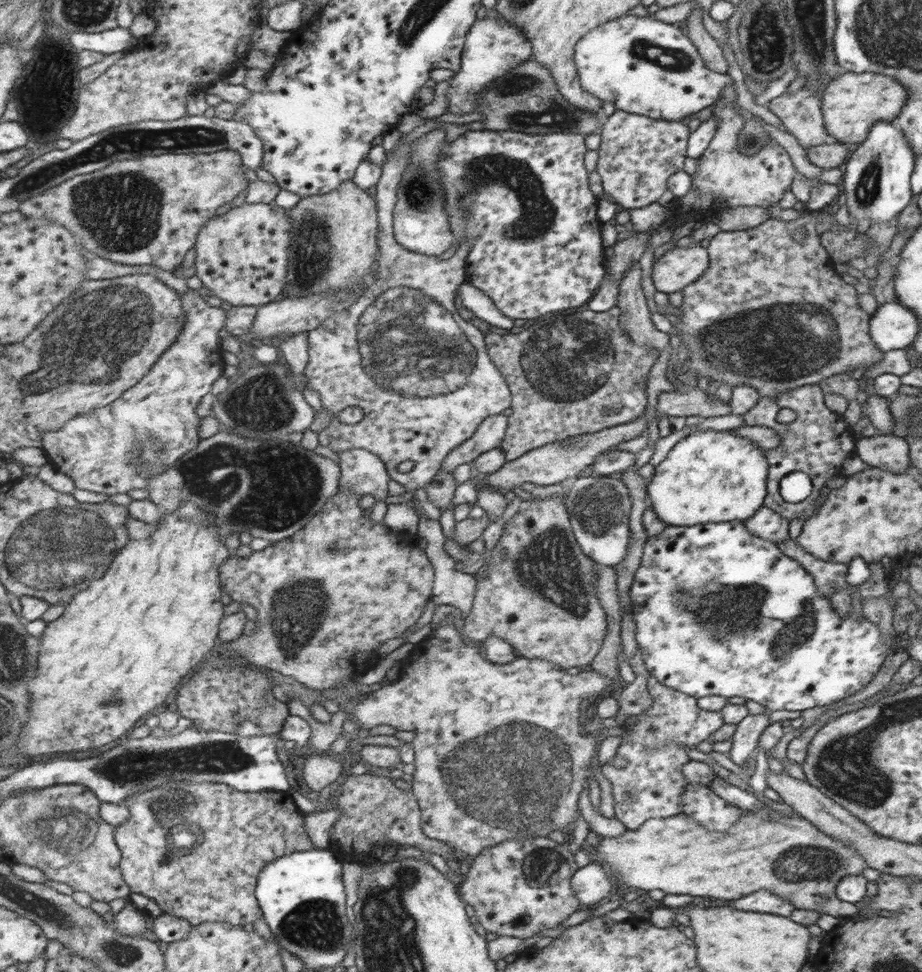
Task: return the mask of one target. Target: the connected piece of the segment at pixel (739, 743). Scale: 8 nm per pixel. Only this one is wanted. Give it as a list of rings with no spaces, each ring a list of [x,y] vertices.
[[[768,712],[744,716],[737,724],[731,738],[732,745],[726,754],[737,769],[743,770],[745,762],[755,755],[758,740],[769,725]]]

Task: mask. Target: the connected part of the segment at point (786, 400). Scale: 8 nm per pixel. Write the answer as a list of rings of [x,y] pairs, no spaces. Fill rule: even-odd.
[[[804,384],[780,392],[778,396],[759,397],[758,401],[741,416],[745,426],[766,426],[774,430],[774,433],[780,438],[780,445],[763,450],[763,455],[769,463],[765,506],[774,510],[779,517],[787,518],[787,521],[799,519],[799,521],[805,522],[811,518],[811,515],[806,513],[811,509],[813,500],[819,494],[819,489],[825,487],[835,475],[840,474],[843,460],[854,454],[854,433],[850,432],[839,414],[829,411],[823,405],[823,395],[823,391],[817,384]],[[781,408],[793,410],[796,418],[789,423],[776,422],[775,414]],[[791,472],[803,472],[811,480],[810,497],[799,503],[785,502],[779,495],[779,480]]]

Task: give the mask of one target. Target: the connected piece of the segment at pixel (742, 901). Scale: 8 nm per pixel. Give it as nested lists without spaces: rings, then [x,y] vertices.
[[[768,890],[751,892],[750,895],[733,900],[733,904],[729,905],[733,908],[739,908],[739,910],[751,910],[751,912],[762,912],[784,917],[788,917],[794,909],[789,901],[770,893]]]

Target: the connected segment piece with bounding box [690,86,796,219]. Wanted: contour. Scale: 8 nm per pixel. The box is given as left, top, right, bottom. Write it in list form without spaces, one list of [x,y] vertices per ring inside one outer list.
[[[731,86],[724,87],[716,100],[717,105],[713,107],[711,117],[717,123],[715,135],[711,138],[707,149],[698,156],[695,173],[690,176],[690,189],[708,194],[712,192],[712,203],[709,208],[699,212],[699,217],[709,218],[713,215],[726,215],[727,208],[759,206],[767,208],[781,200],[783,192],[789,189],[795,169],[789,161],[789,155],[785,150],[773,141],[753,158],[739,154],[735,148],[739,132],[745,126],[745,120],[741,115],[733,111],[732,102],[735,102],[736,93]]]

